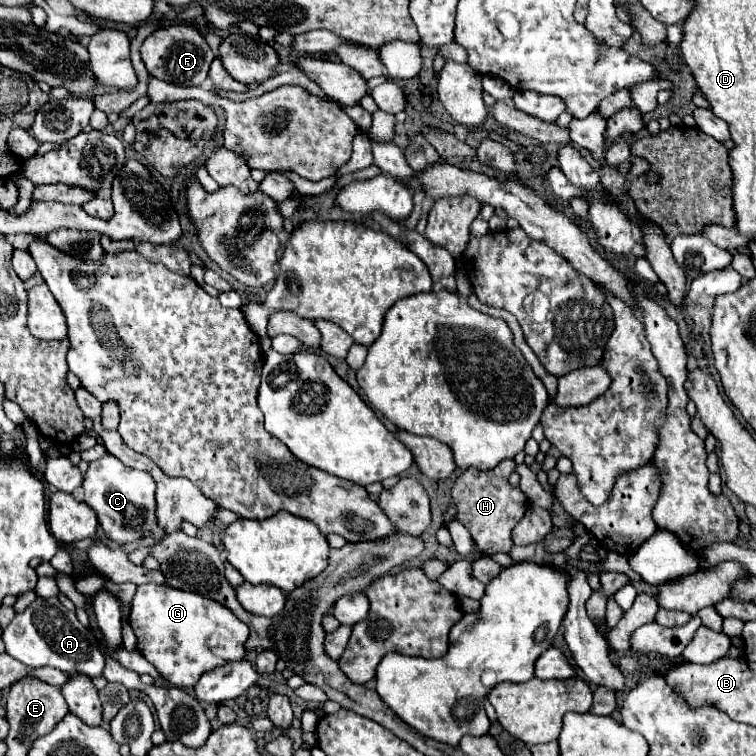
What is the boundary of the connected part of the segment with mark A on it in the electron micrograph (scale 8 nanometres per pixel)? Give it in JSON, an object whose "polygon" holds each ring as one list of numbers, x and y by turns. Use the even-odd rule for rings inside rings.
{"polygon":[[36,597,36,601,24,613,18,613,2,631,2,639,6,643,6,653,28,667,56,667,66,673,78,671,88,677,98,677,104,669,104,655,98,651,94,633,76,619,76,613,64,609,58,597]]}

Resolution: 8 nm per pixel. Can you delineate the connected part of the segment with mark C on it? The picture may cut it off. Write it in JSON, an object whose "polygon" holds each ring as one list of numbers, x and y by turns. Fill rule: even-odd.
{"polygon":[[104,455,102,459,90,463,82,487,84,503,96,511,100,527,110,541,126,545,140,541,146,535,154,535,156,539,164,537,164,529,156,521,156,483,144,471,130,469,112,455]]}

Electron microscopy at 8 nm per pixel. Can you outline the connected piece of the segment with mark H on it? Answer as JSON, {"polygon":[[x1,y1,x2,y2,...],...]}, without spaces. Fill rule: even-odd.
{"polygon":[[506,459,490,471,476,471,470,467,454,481,452,501,458,511,456,517,470,531,476,547,484,555,508,553,512,549,510,531,516,527,516,523,522,519,522,515,528,509,528,499,522,493,522,489,510,485,508,481,514,469,516,469,516,463,512,459]]}

